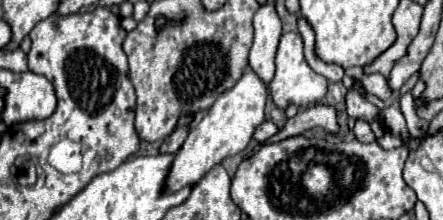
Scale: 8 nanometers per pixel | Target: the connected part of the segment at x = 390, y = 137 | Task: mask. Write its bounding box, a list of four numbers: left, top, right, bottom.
[378,132,404,150]

